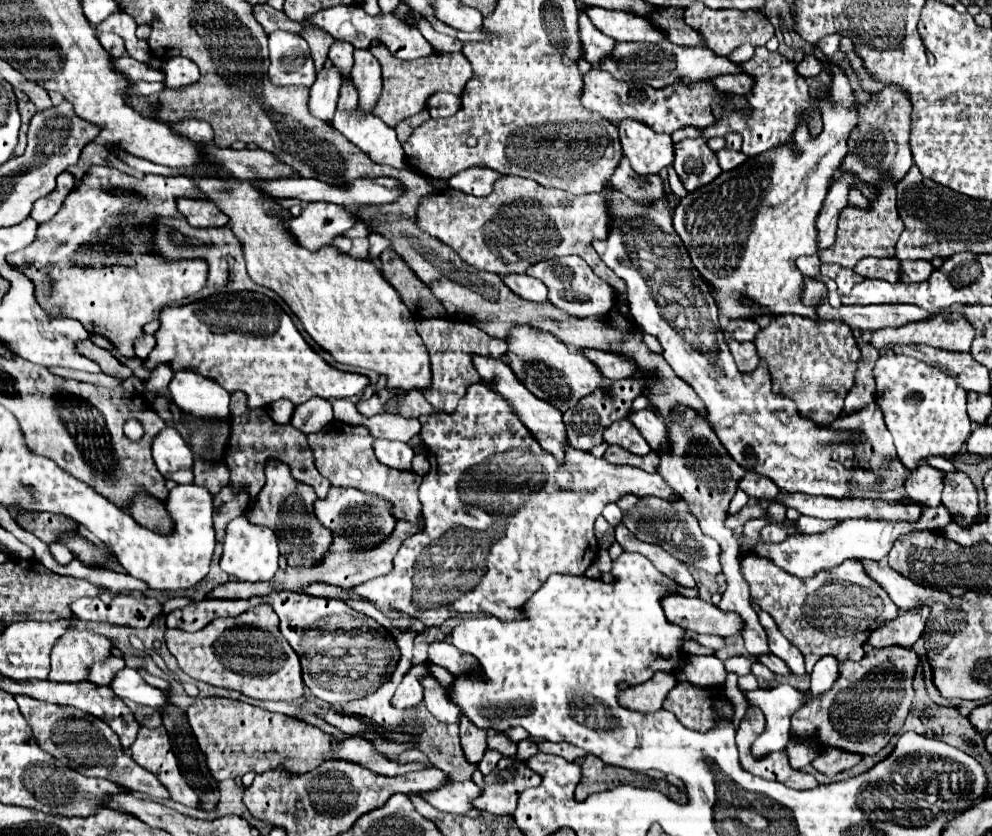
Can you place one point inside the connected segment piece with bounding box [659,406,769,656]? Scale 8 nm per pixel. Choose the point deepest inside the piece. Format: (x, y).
(698, 468)

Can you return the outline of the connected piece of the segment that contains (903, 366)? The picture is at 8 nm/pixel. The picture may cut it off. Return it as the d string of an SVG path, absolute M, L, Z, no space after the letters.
M883 352L873 368L877 392L875 402L883 412L889 432L895 436L895 448L901 462L913 470L927 456L957 454L971 434L967 416L967 392L947 372L915 360L905 354Z

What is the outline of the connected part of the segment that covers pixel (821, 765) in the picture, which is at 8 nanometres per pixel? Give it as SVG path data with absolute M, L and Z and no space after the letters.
M829 748L825 752L821 752L821 756L817 756L811 764L817 772L825 774L825 776L835 776L843 770L851 770L853 766L857 766L861 762L859 754L851 754L851 752L843 752L837 748Z

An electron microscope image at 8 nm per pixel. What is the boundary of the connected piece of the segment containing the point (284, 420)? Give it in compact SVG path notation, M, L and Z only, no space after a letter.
M277 400L269 406L269 416L277 424L289 424L293 410L295 410L295 406L289 400Z

